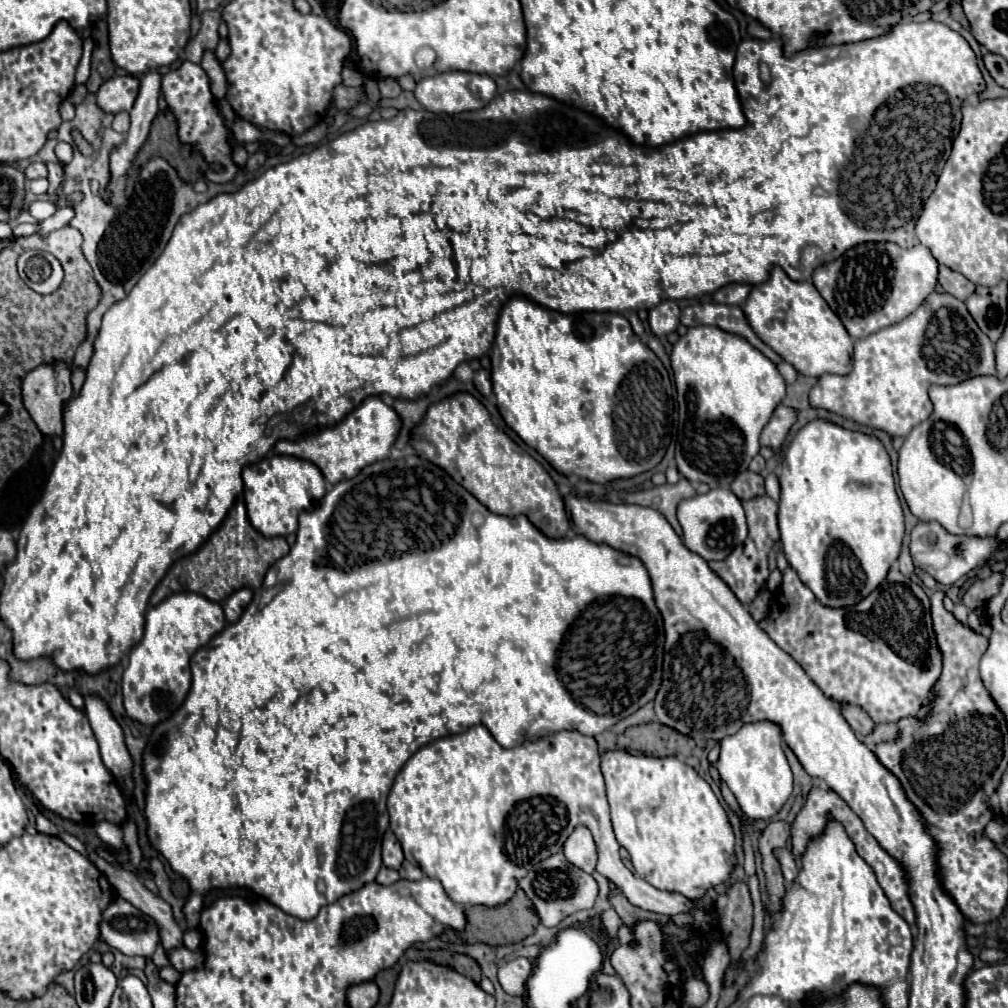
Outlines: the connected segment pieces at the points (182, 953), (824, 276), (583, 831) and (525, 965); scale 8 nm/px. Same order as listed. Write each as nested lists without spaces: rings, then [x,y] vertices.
[[[176,948],[176,950],[168,952],[168,958],[170,958],[172,966],[174,966],[178,972],[192,970],[192,968],[202,968],[204,962],[206,962],[206,956],[204,956],[204,954],[190,952],[190,950],[186,950],[186,948]]]
[[[894,242],[858,244],[838,260],[816,268],[812,278],[820,296],[828,302],[854,340],[904,320],[918,308],[918,304],[922,304],[922,300],[926,300],[936,282],[938,262],[926,246],[916,244],[912,248],[900,248]]]
[[[578,826],[570,838],[564,844],[564,856],[570,864],[574,864],[576,868],[592,874],[596,868],[596,846],[594,846],[594,838],[590,836],[590,830],[584,826]]]
[[[514,958],[500,966],[498,980],[508,994],[518,996],[518,988],[526,988],[526,980],[530,974],[532,974],[532,962],[526,958]]]

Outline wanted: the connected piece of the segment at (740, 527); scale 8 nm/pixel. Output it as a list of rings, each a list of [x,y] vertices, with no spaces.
[[[716,488],[716,490],[710,490],[708,494],[682,500],[682,504],[678,504],[678,522],[682,526],[684,546],[694,554],[702,556],[706,562],[728,558],[730,552],[738,544],[742,544],[748,534],[740,500],[730,490],[724,490],[724,488]]]

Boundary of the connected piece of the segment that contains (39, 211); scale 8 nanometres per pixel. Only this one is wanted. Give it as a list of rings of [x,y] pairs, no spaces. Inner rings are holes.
[[[34,200],[34,202],[28,206],[28,212],[30,212],[36,220],[44,220],[44,218],[50,218],[50,216],[56,212],[56,204],[54,204],[54,202],[48,202],[48,200]]]

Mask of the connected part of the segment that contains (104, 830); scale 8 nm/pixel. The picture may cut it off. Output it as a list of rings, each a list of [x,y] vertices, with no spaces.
[[[98,822],[96,824],[96,834],[104,844],[110,844],[112,848],[124,848],[122,842],[122,828],[114,826],[110,822]]]

